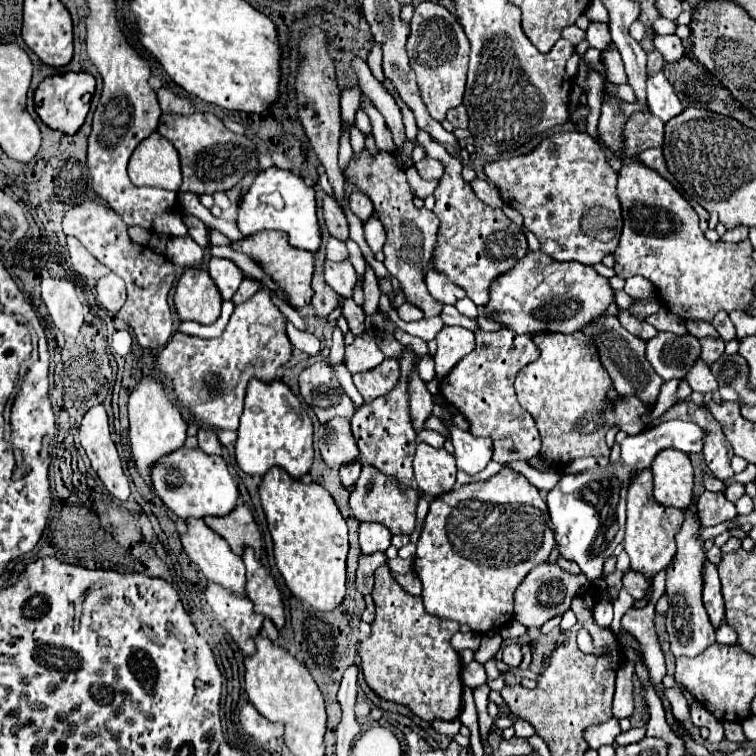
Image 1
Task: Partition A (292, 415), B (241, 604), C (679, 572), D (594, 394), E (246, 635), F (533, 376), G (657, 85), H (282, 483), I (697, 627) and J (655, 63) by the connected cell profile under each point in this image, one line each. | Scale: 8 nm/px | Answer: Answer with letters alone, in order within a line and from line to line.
A
B E
C I
D F
G
H
J

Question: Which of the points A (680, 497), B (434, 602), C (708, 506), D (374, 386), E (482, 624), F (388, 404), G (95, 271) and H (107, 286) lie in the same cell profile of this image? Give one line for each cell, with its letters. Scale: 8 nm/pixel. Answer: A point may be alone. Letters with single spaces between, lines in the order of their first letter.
A
B E
C
D
F
G
H

